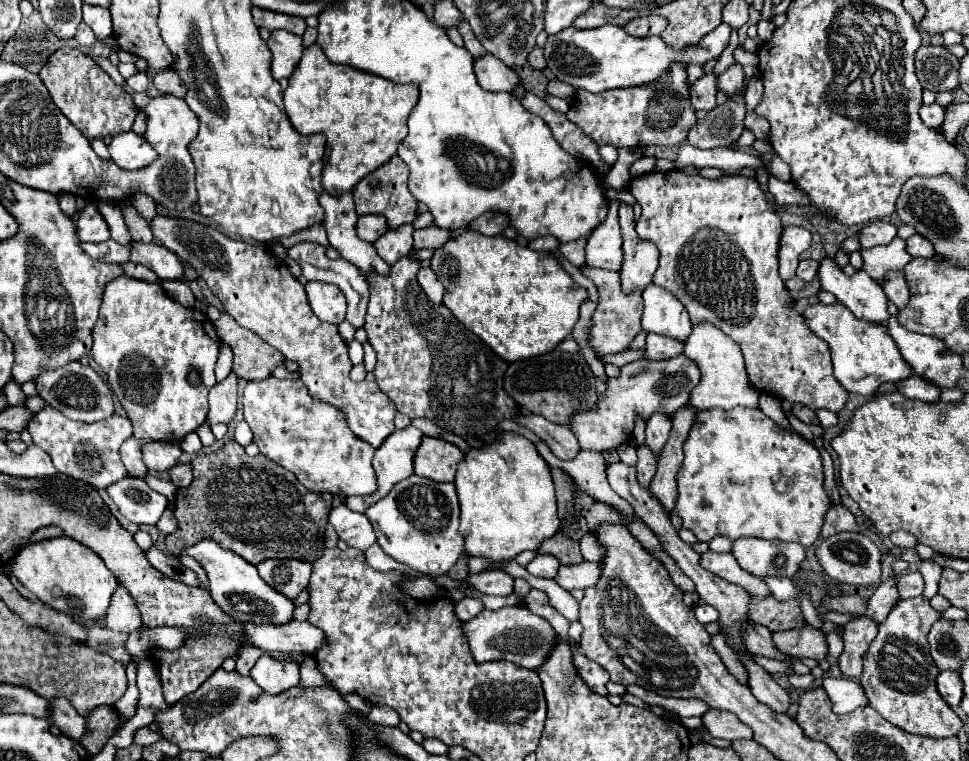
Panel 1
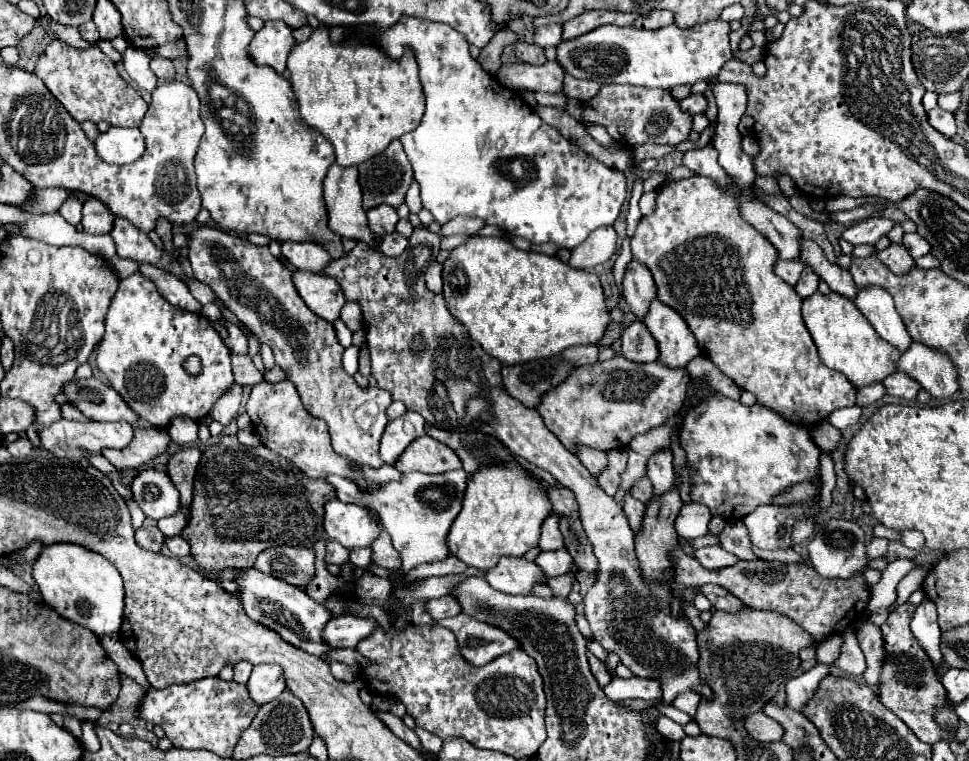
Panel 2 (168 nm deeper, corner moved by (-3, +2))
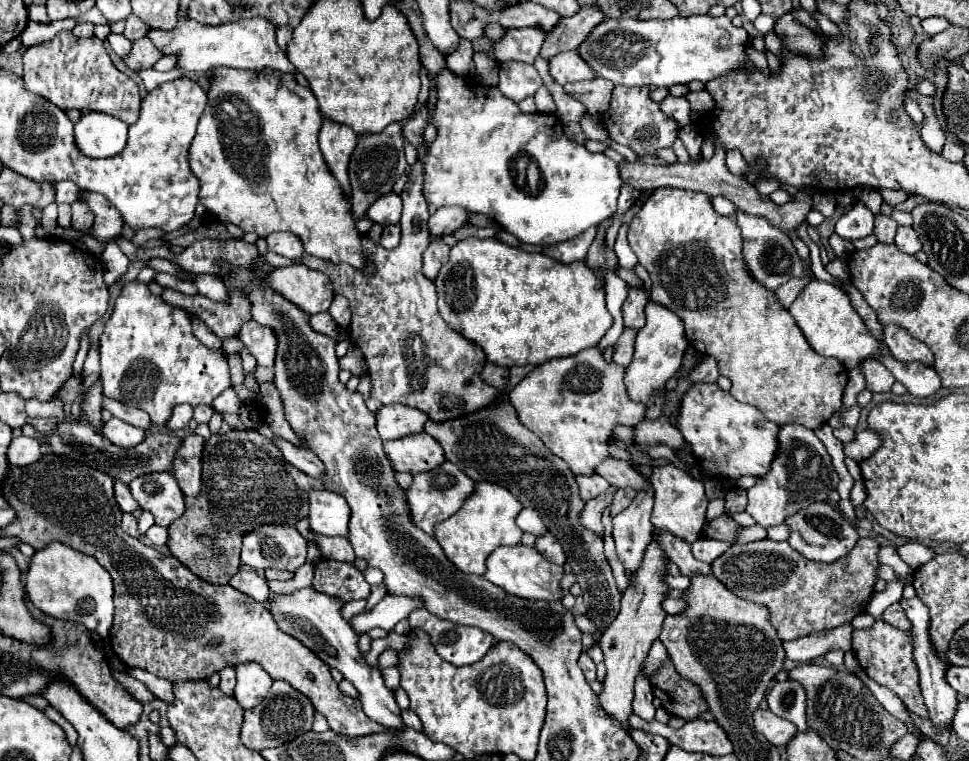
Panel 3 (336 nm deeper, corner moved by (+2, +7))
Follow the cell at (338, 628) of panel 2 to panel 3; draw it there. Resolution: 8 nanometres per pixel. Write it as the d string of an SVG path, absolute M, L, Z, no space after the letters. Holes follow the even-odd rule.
M385 595L369 613L359 613L351 619L355 633L367 633L373 627L381 627L385 631L393 631L395 623L411 613L411 609L423 607L419 601L407 601L407 597L391 597Z

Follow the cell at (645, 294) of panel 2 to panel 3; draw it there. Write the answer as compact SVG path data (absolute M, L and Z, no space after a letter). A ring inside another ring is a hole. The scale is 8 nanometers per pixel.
M629 289L629 297L621 307L623 325L627 329L641 329L645 325L645 311L643 311L645 305L647 305L647 293L643 289Z

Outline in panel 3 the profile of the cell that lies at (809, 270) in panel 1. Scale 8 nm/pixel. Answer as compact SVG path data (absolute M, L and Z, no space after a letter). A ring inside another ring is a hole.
M803 277L803 279L791 279L791 281L787 281L783 287L779 287L777 291L775 291L775 297L779 299L779 303L787 309L793 301L795 301L795 297L801 293L801 289L805 287L805 283L809 281L809 277Z

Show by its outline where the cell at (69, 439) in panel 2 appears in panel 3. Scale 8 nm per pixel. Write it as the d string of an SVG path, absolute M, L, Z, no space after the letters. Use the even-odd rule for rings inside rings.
M113 417L111 421L105 423L103 433L107 435L109 441L113 441L119 447L133 447L133 445L137 445L139 441L145 439L145 431L143 429L131 427L129 423L125 423L125 421L117 419L117 417Z

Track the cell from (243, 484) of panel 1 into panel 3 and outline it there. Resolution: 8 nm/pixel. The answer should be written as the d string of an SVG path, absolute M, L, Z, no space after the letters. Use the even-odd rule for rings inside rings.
M229 429L211 435L211 439L205 441L201 461L201 495L185 497L187 511L179 521L173 521L167 527L167 547L171 555L197 577L209 583L229 583L239 571L239 545L243 533L265 523L297 525L301 517L307 517L307 493L311 489L323 489L323 485L319 479L307 477L307 473L287 465L279 449L275 449L267 437L249 429ZM197 533L211 535L215 539L213 549L223 549L223 555L203 547L197 541Z

